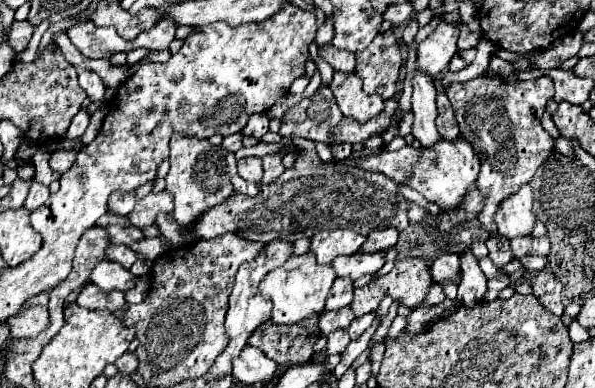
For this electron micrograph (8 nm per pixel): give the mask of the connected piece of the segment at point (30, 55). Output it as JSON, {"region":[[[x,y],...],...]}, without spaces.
{"region":[[[43,22],[41,26],[37,26],[37,28],[34,29],[33,35],[29,41],[27,48],[19,54],[19,59],[22,62],[32,62],[36,59],[36,54],[41,38],[43,36],[43,32],[45,32],[47,28],[49,28],[49,24],[47,24],[47,22]]]}

